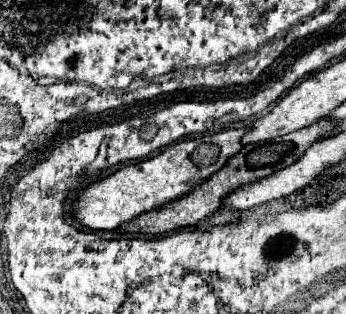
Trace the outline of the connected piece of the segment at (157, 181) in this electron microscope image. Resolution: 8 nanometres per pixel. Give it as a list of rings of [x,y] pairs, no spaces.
[[[228,129],[214,135],[186,139],[166,147],[150,159],[124,165],[114,175],[84,189],[74,205],[74,213],[78,221],[90,229],[118,229],[120,225],[130,223],[148,211],[160,209],[202,185],[242,149],[242,137],[248,131],[250,129]]]

